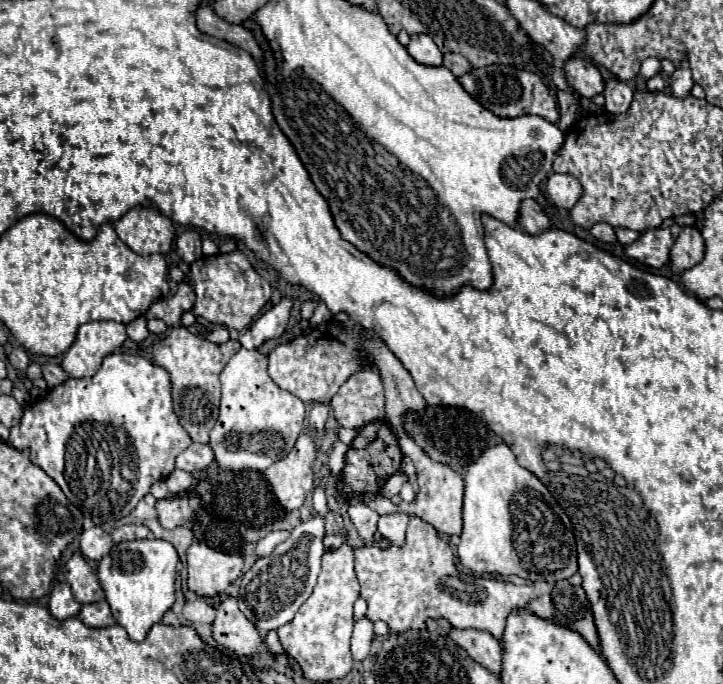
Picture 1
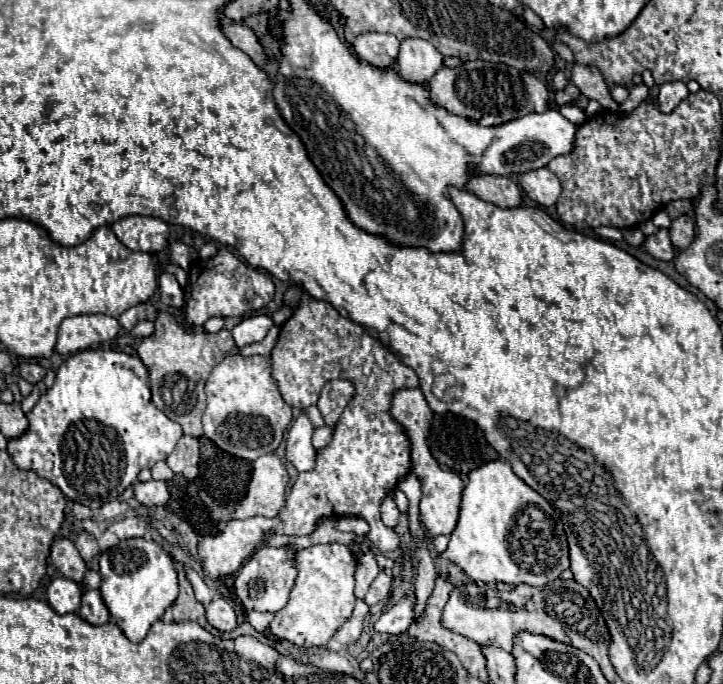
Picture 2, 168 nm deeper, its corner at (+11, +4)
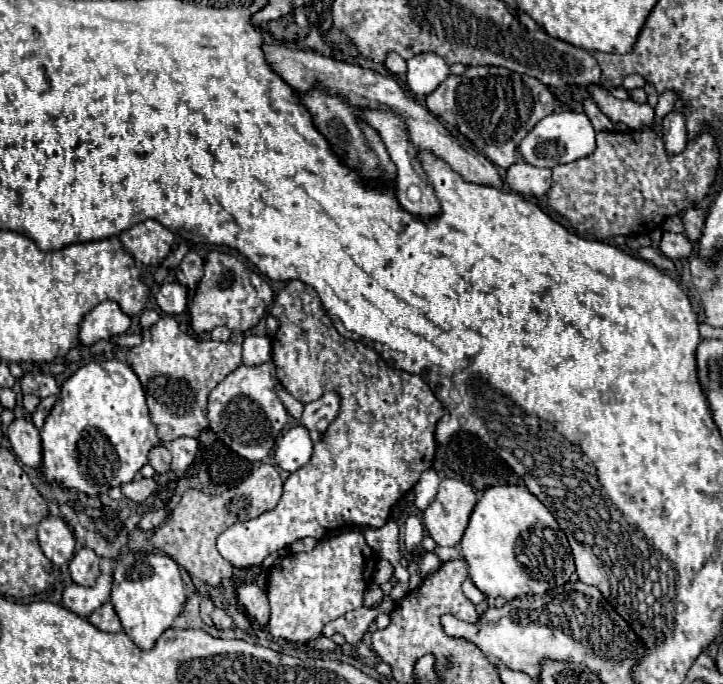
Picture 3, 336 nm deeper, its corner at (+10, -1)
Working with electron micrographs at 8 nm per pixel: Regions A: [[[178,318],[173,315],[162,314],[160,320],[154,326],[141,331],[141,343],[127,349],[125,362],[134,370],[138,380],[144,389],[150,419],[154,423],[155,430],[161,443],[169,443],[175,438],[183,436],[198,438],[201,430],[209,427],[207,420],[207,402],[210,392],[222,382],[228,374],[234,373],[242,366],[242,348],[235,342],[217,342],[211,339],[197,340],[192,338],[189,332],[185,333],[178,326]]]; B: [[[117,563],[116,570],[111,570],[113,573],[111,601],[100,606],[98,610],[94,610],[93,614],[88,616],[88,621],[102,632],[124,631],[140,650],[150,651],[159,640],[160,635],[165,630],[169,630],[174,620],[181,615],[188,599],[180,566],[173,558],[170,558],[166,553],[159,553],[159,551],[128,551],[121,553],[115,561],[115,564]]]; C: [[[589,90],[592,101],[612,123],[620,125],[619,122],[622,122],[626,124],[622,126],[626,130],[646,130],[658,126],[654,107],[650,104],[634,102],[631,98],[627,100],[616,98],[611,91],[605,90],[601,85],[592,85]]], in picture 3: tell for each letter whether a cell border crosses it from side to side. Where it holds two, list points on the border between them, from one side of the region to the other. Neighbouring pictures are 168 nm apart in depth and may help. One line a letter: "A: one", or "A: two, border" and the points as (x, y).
A: one
B: two, border (111, 601), (110, 603), (123, 630)
C: one

